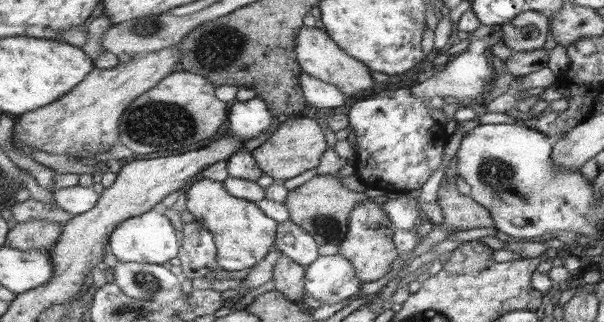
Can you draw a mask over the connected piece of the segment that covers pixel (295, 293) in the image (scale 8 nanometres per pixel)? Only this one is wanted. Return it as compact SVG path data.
M285 253L280 254L280 259L275 265L273 280L274 288L284 292L293 302L307 296L305 268Z

